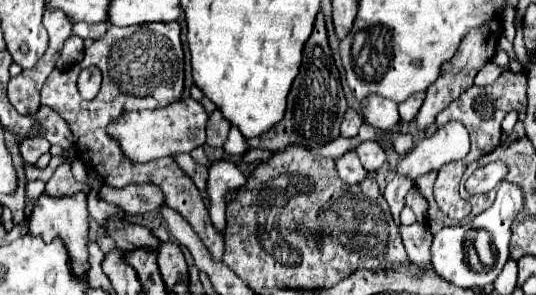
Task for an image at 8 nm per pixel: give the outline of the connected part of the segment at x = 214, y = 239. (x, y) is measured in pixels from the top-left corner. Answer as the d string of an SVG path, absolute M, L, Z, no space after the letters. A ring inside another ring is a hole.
M150 22L140 26L116 28L110 26L108 32L96 40L92 46L84 50L84 60L74 64L68 70L54 70L44 88L42 88L42 104L54 108L68 124L74 134L74 144L80 150L80 158L86 164L92 164L98 174L104 178L104 184L114 188L124 188L126 184L142 184L152 182L160 186L164 192L164 200L170 208L178 210L188 224L194 228L198 238L204 242L208 252L216 262L222 260L224 254L224 234L212 224L204 198L198 186L192 182L190 176L174 162L174 158L160 158L146 164L132 164L108 136L108 124L118 120L118 116L132 112L132 110L156 110L168 106L182 98L184 92L184 50L180 42L180 24L178 22ZM86 66L98 66L102 72L102 88L94 100L84 100L76 88L76 80L80 70Z

